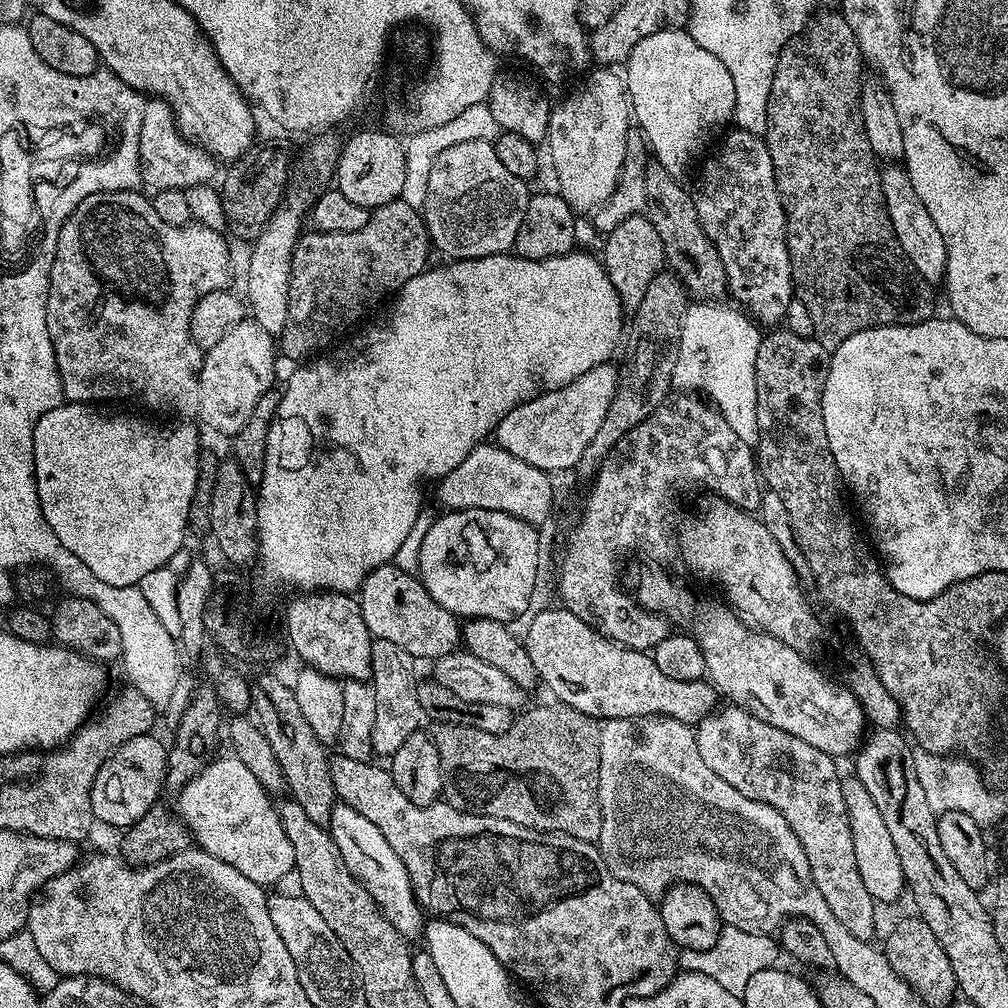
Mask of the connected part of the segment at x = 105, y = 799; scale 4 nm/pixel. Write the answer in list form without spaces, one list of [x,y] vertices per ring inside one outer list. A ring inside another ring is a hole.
[[[156,734],[135,736],[108,759],[98,770],[92,787],[92,814],[97,821],[109,824],[112,828],[127,830],[143,818],[161,799],[160,792],[165,791],[164,780],[168,776],[168,748],[156,737]]]

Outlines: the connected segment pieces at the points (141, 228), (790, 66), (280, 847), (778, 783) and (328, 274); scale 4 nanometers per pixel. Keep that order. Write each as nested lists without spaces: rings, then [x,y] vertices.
[[[133,190],[130,192],[99,192],[98,194],[90,194],[86,198],[82,198],[82,202],[78,202],[78,206],[66,218],[66,222],[62,226],[62,230],[58,234],[58,242],[54,250],[54,262],[50,266],[50,278],[48,279],[48,297],[46,298],[46,326],[50,330],[50,342],[54,346],[54,354],[56,355],[56,369],[60,375],[60,382],[62,390],[64,391],[64,399],[68,402],[75,402],[77,404],[92,404],[93,402],[100,402],[96,400],[133,400],[136,404],[141,404],[144,408],[149,408],[152,412],[173,412],[173,417],[176,418],[192,418],[199,413],[199,374],[200,367],[203,365],[205,353],[202,351],[200,345],[192,340],[192,331],[190,330],[190,322],[192,321],[192,311],[194,306],[206,294],[211,292],[223,292],[229,287],[228,280],[233,279],[232,274],[232,253],[230,251],[229,241],[219,232],[210,230],[206,226],[197,224],[195,222],[190,224],[183,224],[182,226],[166,226],[166,222],[162,222],[162,218],[158,218],[158,214],[154,214],[154,206],[151,199],[146,195],[139,196],[139,191]]]
[[[820,10],[808,21],[808,24],[788,45],[780,51],[778,66],[774,70],[774,82],[770,86],[770,102],[768,103],[768,125],[762,139],[770,150],[770,158],[774,162],[774,174],[778,194],[782,198],[784,213],[788,219],[788,249],[792,263],[792,287],[797,301],[804,303],[808,311],[808,320],[812,323],[811,335],[826,349],[835,350],[854,334],[871,328],[889,328],[895,324],[920,324],[923,320],[933,319],[932,292],[933,285],[928,284],[918,270],[906,258],[902,246],[898,246],[898,238],[894,234],[894,226],[890,222],[888,207],[882,194],[880,181],[881,165],[876,159],[874,150],[870,150],[870,142],[862,126],[862,86],[866,79],[866,61],[860,50],[860,38],[854,34],[847,15],[843,11],[828,12]]]
[[[225,754],[221,760],[209,760],[185,788],[179,789],[177,796],[180,797],[174,803],[175,811],[188,827],[200,851],[226,862],[226,866],[234,866],[234,870],[238,870],[238,874],[246,874],[250,882],[275,886],[282,874],[295,868],[294,846],[290,846],[290,838],[286,838],[286,830],[282,830],[273,797],[260,785],[258,778],[254,778],[254,774],[242,766],[238,757]]]
[[[717,707],[695,725],[694,731],[706,766],[710,766],[722,782],[730,782],[730,786],[734,786],[738,794],[746,794],[746,798],[774,806],[774,810],[790,822],[790,830],[794,830],[798,842],[802,842],[802,850],[806,850],[814,882],[838,922],[842,922],[854,938],[872,940],[878,904],[858,874],[837,761],[818,750],[818,746],[810,746],[810,742],[802,742],[802,738],[794,738],[794,734],[786,734],[786,730],[764,722],[747,708]]]
[[[401,199],[386,202],[381,208],[371,209],[366,226],[362,226],[362,230],[354,230],[350,234],[305,231],[296,243],[290,262],[290,310],[286,329],[286,355],[297,362],[315,357],[319,348],[326,347],[343,328],[348,328],[355,320],[362,319],[364,311],[374,307],[387,292],[399,292],[401,286],[410,282],[410,278],[429,267],[428,248],[430,252],[428,227],[424,225],[421,209],[410,206]]]

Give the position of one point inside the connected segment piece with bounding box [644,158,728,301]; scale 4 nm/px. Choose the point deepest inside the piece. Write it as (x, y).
(690, 254)

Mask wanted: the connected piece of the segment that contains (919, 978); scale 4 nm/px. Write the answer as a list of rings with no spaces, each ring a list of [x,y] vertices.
[[[911,914],[905,920],[900,920],[888,932],[888,941],[882,944],[886,958],[890,966],[915,990],[921,998],[929,1004],[953,1003],[958,989],[954,970],[950,966],[950,958],[946,958],[946,950],[942,950],[942,942],[934,938],[934,930],[926,926],[926,922],[921,920],[919,915]]]

